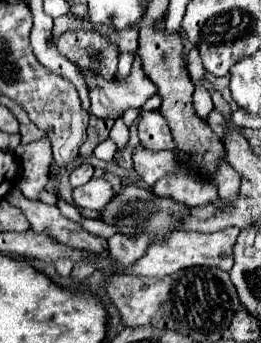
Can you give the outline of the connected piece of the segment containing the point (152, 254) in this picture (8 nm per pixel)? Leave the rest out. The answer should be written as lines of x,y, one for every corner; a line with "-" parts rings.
226,228
214,234
200,234
200,232
174,232
164,244
150,244
146,254
128,270
128,274
136,276
168,276
172,272
178,272
182,268
192,268
192,266
214,266
220,270
230,270
234,260
232,260
232,248
236,244
238,228

